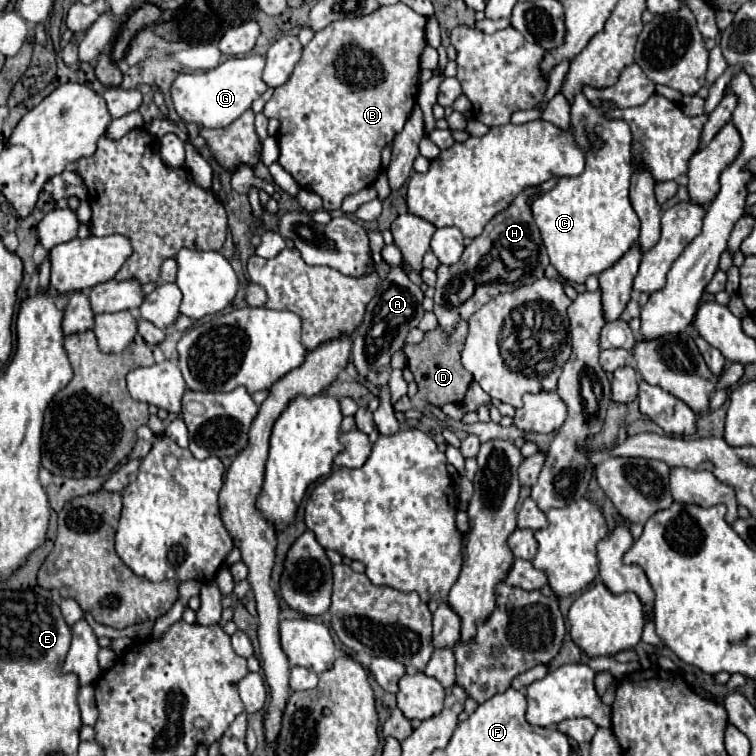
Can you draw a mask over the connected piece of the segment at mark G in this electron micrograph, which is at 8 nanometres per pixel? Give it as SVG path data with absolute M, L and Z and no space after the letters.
M245 55L245 57L231 57L225 59L221 65L209 71L199 73L183 73L175 79L171 87L173 105L183 121L197 123L209 129L227 127L239 115L243 115L251 103L267 91L267 83L263 81L263 55Z

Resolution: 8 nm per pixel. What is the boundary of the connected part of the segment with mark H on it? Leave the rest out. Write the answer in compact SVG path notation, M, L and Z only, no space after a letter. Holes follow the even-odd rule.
M525 189L515 197L511 207L507 211L501 211L479 237L471 241L469 247L465 247L461 259L455 265L439 265L437 267L437 285L435 285L435 307L433 313L439 319L439 325L445 331L451 331L453 325L461 319L469 319L479 307L489 303L501 293L513 291L521 285L531 285L533 281L543 277L545 267L549 265L547 251L543 247L539 229L535 227L535 219L531 213L531 207L527 205L527 197L535 189ZM505 257L505 261L501 259ZM507 257L521 259L525 265L521 265L521 277L517 281L511 281L515 277L515 269L507 267Z

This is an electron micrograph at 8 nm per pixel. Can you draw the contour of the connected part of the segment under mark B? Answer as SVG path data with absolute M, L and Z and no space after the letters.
M405 3L381 7L367 19L343 19L317 31L285 85L277 87L263 113L281 121L277 163L305 191L321 195L323 209L335 211L343 199L375 183L381 173L381 151L403 129L415 107L419 87L419 55L425 49L427 19Z

